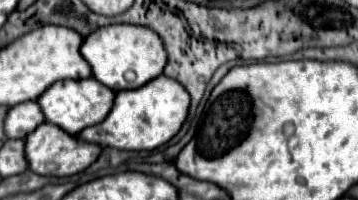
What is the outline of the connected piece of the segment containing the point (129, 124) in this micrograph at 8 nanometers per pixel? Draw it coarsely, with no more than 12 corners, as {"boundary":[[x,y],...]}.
{"boundary":[[167,76],[115,94],[83,142],[153,150],[189,112],[187,90]]}

